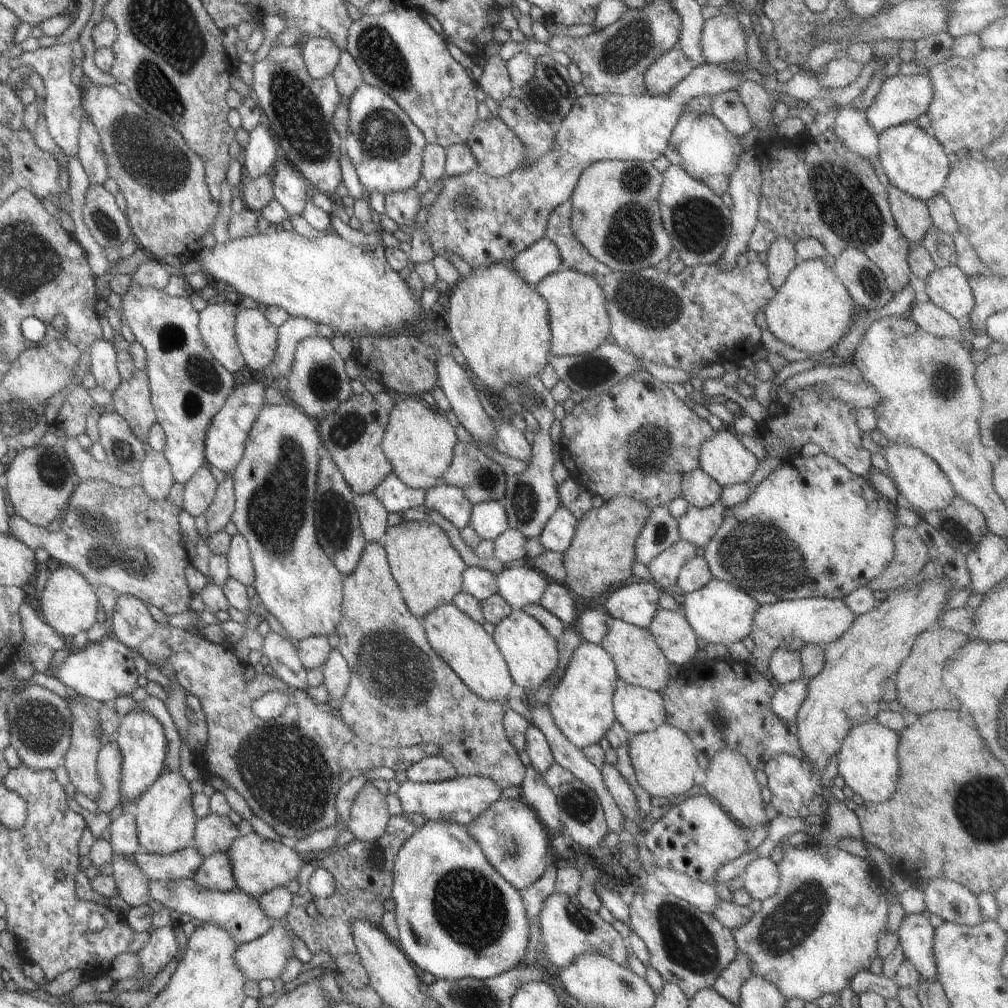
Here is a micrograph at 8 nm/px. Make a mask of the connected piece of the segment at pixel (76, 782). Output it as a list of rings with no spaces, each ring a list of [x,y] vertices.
[[[67,689],[66,691],[69,696],[66,700],[63,700],[63,702],[65,703],[65,706],[70,714],[70,737],[66,753],[64,754],[62,760],[62,765],[68,774],[68,782],[71,783],[71,786],[73,786],[74,790],[82,792],[92,801],[97,796],[97,793],[101,793],[100,782],[98,781],[98,776],[96,775],[96,754],[100,749],[103,740],[102,738],[93,736],[93,728],[95,728],[95,725],[99,723],[97,704],[91,702],[91,700],[85,698],[84,696],[76,695],[75,693],[69,694],[69,690]]]

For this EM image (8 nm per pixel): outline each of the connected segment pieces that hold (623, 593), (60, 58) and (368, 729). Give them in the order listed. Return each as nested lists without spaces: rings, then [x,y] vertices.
[[[651,580],[621,585],[605,598],[603,608],[614,619],[646,628],[659,608],[660,589]]]
[[[76,40],[60,45],[41,47],[35,51],[23,51],[20,56],[15,58],[17,64],[32,66],[33,70],[41,77],[45,91],[45,96],[43,96],[44,103],[42,104],[41,110],[45,119],[47,132],[51,136],[55,146],[67,158],[73,155],[76,156],[80,122],[82,121],[80,119],[82,117],[80,90],[69,79],[74,52],[78,44]]]
[[[381,542],[366,543],[359,555],[359,560],[355,568],[342,581],[342,602],[341,617],[334,628],[338,635],[338,643],[336,647],[339,649],[344,661],[348,664],[350,670],[350,679],[346,686],[344,695],[340,698],[340,705],[337,706],[338,713],[342,721],[348,726],[348,729],[361,741],[371,743],[380,747],[410,747],[422,743],[431,743],[439,748],[438,754],[446,761],[449,761],[453,768],[456,768],[456,776],[462,777],[467,775],[477,775],[479,777],[490,778],[497,786],[502,789],[508,786],[517,786],[524,777],[526,767],[519,761],[518,752],[513,748],[512,742],[506,737],[502,725],[502,716],[504,715],[505,704],[499,701],[488,701],[476,697],[475,694],[469,692],[463,682],[456,677],[456,674],[435,654],[435,651],[427,642],[420,618],[413,616],[409,609],[404,605],[401,593],[399,592],[396,582],[393,580],[386,561]]]

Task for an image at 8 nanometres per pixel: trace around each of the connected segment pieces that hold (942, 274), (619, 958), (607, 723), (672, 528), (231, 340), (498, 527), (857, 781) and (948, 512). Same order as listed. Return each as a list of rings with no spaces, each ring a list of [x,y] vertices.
[[[956,265],[935,267],[924,280],[929,301],[957,320],[967,318],[974,300],[966,276]]]
[[[557,891],[551,893],[544,901],[538,914],[539,934],[543,943],[543,952],[552,966],[563,968],[575,957],[583,953],[599,953],[613,962],[626,965],[629,953],[625,940],[611,925],[601,919],[597,913],[583,908],[575,895],[566,895]]]
[[[582,642],[573,651],[567,663],[567,668],[546,702],[548,712],[552,716],[552,721],[556,724],[557,730],[563,733],[572,745],[581,749],[584,746],[598,743],[605,736],[607,729],[616,721],[612,711],[612,694],[618,683],[619,678],[615,665],[601,646],[595,643]]]
[[[666,505],[652,507],[643,528],[634,542],[634,560],[643,566],[663,549],[678,541],[676,521],[667,512]]]
[[[213,299],[198,312],[198,329],[204,347],[231,374],[244,365],[234,335],[236,306],[237,303],[224,299]]]
[[[502,499],[474,504],[467,525],[475,531],[481,541],[483,539],[494,539],[505,529],[511,527],[504,510]]]
[[[873,718],[859,723],[847,731],[837,754],[837,775],[843,778],[845,786],[855,792],[856,799],[869,803],[885,803],[896,789],[899,774],[898,758],[895,749],[899,742],[899,733],[878,724]]]
[[[955,495],[942,509],[930,510],[921,517],[961,554],[969,554],[986,530],[983,513]]]

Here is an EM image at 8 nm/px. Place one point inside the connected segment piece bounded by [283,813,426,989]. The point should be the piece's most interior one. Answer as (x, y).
(362, 871)

